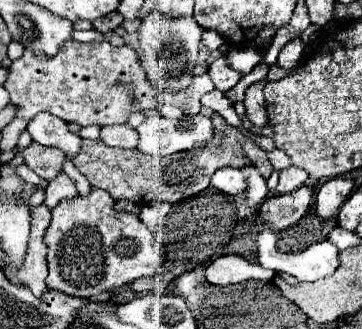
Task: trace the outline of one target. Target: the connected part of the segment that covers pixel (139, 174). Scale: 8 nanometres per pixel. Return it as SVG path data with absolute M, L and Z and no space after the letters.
M212 116L214 136L205 146L196 146L194 150L172 154L166 158L152 158L142 154L140 150L122 150L122 148L108 148L102 140L82 140L80 152L74 156L74 166L88 178L94 188L106 190L114 200L128 198L136 204L150 204L156 200L166 200L176 204L184 198L190 198L204 188L210 186L210 178L218 168L240 168L242 162L254 162L262 178L270 178L272 164L266 152L256 146L256 142L240 132L236 126L231 126L220 116Z

